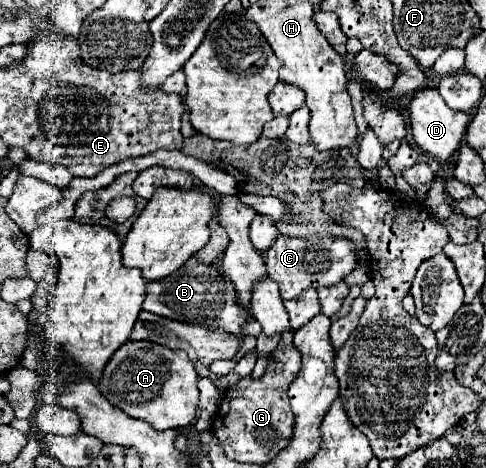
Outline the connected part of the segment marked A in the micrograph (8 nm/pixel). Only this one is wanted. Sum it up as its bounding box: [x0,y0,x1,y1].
[98,342,198,430]

